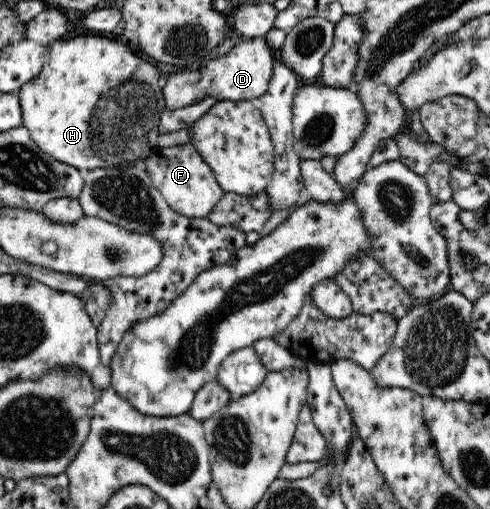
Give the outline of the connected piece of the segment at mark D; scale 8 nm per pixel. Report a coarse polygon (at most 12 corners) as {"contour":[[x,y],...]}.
{"contour":[[243,38],[206,67],[172,72],[165,107],[266,94],[275,51]]}

